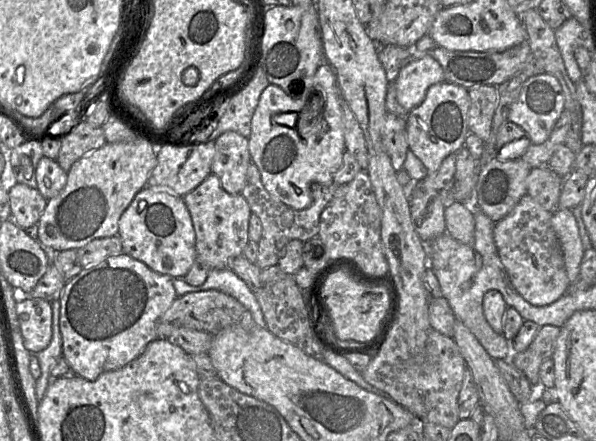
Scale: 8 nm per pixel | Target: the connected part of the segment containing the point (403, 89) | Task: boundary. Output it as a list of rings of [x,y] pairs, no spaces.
[[[430,55],[403,66],[394,80],[398,103],[411,111],[425,99],[430,86],[445,81],[440,63]]]

